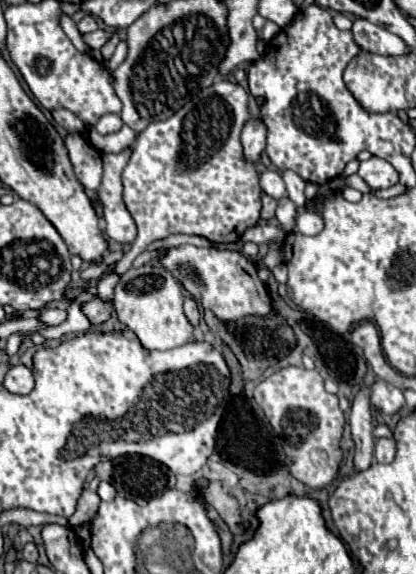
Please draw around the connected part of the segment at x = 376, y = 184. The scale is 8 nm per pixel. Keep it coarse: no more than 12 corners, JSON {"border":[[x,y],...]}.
{"border":[[379,157],[363,161],[359,175],[377,191],[399,183],[395,167]]}

